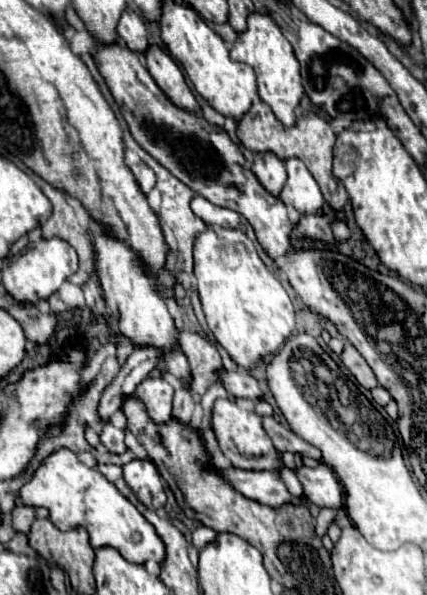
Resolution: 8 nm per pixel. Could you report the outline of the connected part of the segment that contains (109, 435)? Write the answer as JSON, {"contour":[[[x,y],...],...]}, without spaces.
{"contour":[[[105,423],[101,429],[101,443],[107,447],[107,451],[111,453],[125,453],[127,445],[125,445],[125,433],[117,427],[113,427],[113,423]]]}

